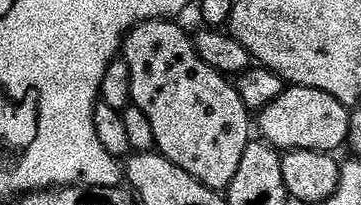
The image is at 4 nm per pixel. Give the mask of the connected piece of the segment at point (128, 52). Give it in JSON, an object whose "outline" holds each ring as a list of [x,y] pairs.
{"outline":[[[172,19],[148,20],[135,25],[123,41],[123,59],[131,70],[132,107],[147,114],[151,130],[155,130],[156,151],[175,162],[175,166],[187,170],[187,174],[203,182],[203,186],[228,189],[231,178],[235,178],[235,173],[239,170],[243,150],[247,150],[251,142],[251,113],[237,93],[234,81],[207,66],[207,62],[199,58],[191,36]]]}

